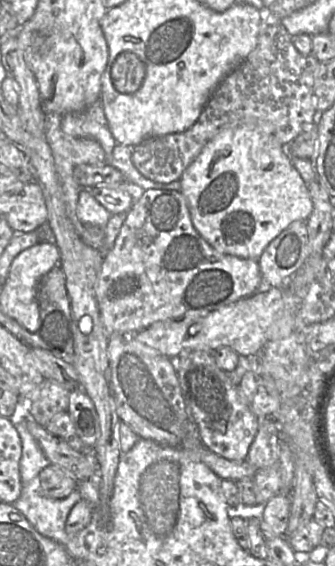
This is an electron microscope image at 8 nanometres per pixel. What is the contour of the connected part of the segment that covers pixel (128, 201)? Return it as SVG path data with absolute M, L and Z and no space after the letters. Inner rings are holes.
M127 180L117 187L93 187L88 191L111 215L125 215L145 192Z

